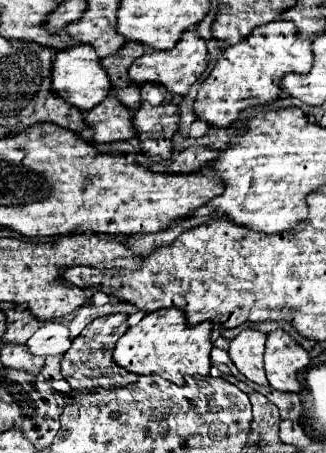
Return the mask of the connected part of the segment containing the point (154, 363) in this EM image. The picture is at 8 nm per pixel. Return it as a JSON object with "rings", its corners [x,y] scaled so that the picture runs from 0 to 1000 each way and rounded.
{"rings":[[[500,680],[451,693],[420,720],[402,720],[347,773],[347,795],[408,826],[488,826],[531,848],[561,848],[574,826],[641,826],[647,812],[647,711],[580,720],[549,680]]]}

